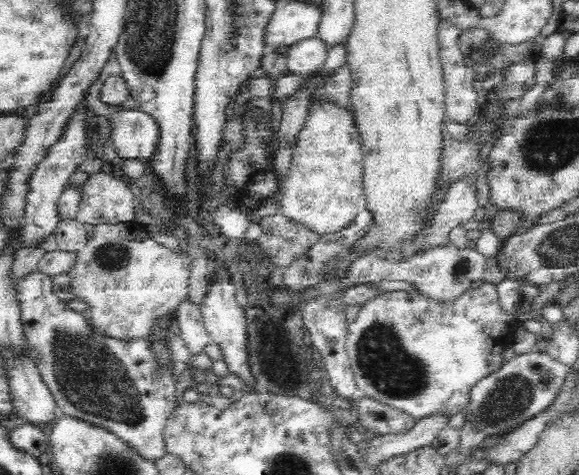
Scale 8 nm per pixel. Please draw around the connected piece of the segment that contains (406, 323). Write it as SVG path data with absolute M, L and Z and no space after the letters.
M486 281L450 301L439 301L417 290L380 292L361 305L354 322L348 325L346 349L358 393L417 420L435 414L451 417L465 408L471 388L504 363L503 350L511 346L517 325L515 317L502 309L496 285Z

